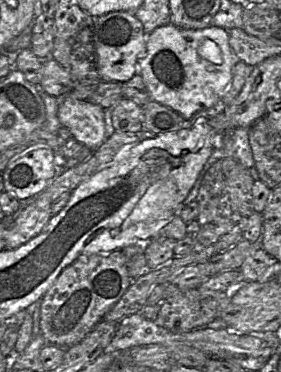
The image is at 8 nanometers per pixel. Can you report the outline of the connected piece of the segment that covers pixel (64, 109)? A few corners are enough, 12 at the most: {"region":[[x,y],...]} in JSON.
{"region":[[60,99],[57,115],[72,138],[92,151],[108,137],[105,110]]}

